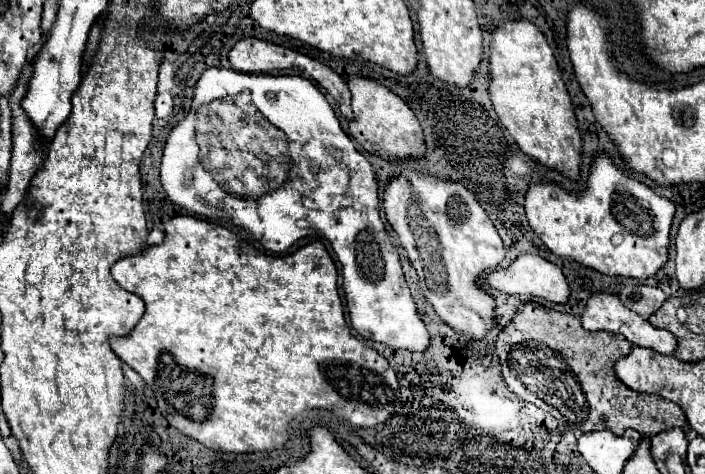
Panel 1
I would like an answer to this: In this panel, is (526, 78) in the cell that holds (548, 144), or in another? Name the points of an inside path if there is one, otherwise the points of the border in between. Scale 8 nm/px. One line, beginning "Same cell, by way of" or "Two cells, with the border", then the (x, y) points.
Same cell, by way of (529, 130)

